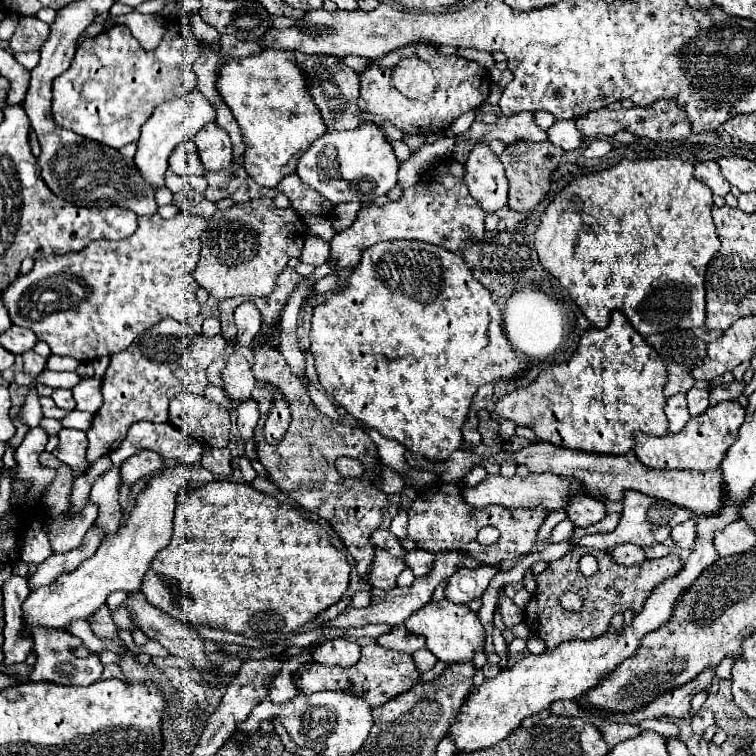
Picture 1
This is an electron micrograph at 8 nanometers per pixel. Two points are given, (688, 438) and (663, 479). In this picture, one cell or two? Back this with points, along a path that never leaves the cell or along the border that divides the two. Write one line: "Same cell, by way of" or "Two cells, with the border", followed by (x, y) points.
Two cells, with the border (633, 451), (636, 453), (638, 460), (642, 462), (642, 464), (645, 464), (646, 466), (655, 469), (680, 469), (707, 472), (717, 470), (720, 467)

